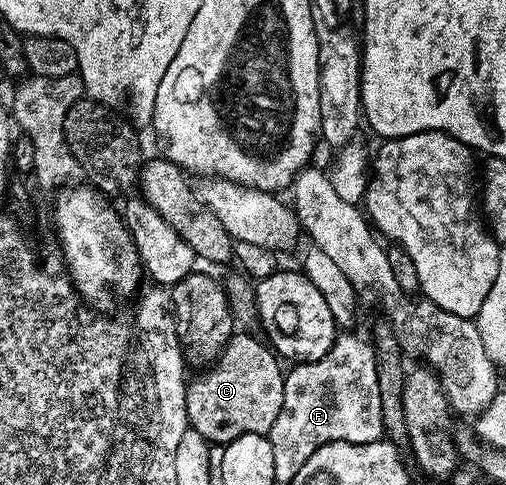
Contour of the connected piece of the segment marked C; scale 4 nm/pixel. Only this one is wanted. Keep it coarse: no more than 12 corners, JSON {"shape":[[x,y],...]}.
{"shape":[[234,332],[188,382],[189,427],[224,447],[267,435],[285,373],[260,336]]}

